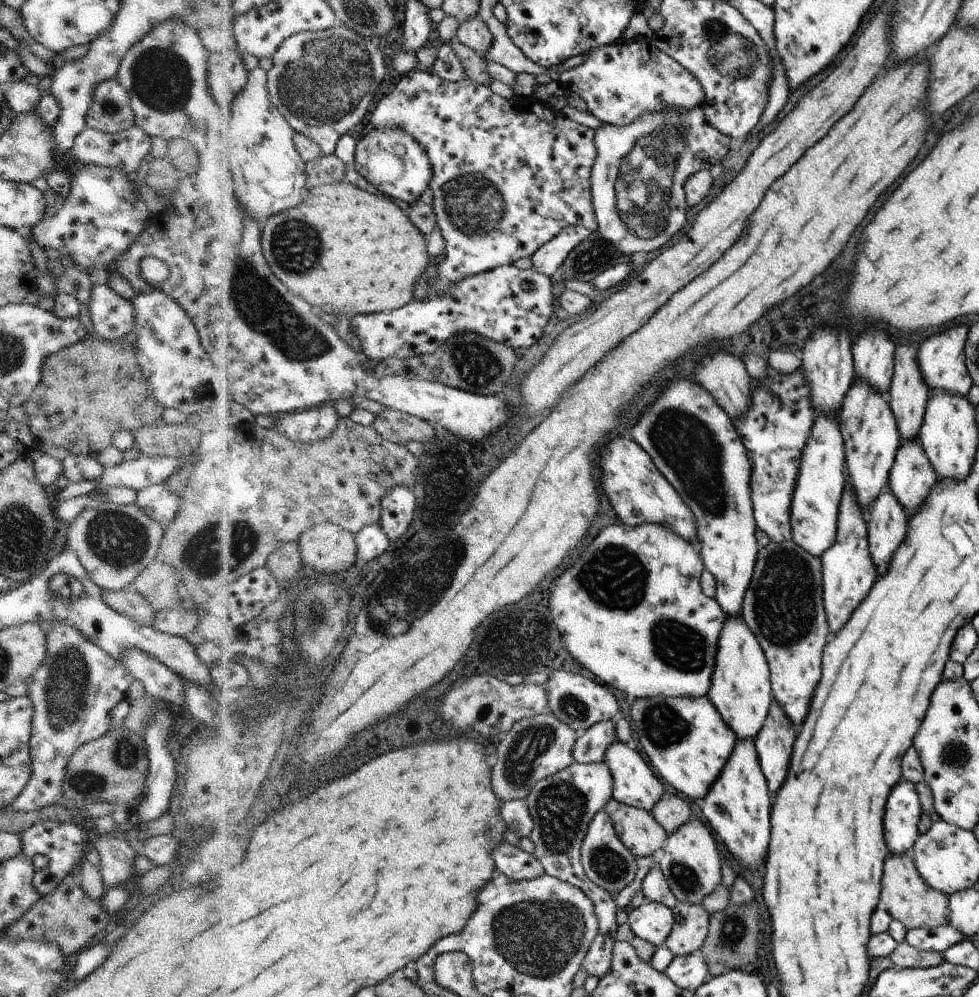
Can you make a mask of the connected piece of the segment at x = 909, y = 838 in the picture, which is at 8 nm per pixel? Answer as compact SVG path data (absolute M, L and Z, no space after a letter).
M900 782L900 790L888 802L888 844L891 854L912 852L919 838L918 823L923 814L912 782Z

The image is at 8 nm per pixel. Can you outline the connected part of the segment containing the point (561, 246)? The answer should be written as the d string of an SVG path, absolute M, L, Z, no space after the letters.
M582 225L568 226L554 240L540 246L530 260L537 271L551 277L571 256L572 250L590 236L592 232Z

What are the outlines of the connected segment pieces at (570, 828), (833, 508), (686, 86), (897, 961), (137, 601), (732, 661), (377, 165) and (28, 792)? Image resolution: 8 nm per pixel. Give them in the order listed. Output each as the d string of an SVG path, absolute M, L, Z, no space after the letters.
M602 761L588 764L573 763L567 769L536 782L531 793L525 798L533 820L533 829L529 836L534 844L533 854L543 863L545 873L577 886L594 904L599 934L596 934L583 966L588 977L598 976L600 979L611 969L612 950L615 949L616 931L619 926L616 921L617 906L615 896L588 878L583 869L582 848L591 821L613 798L613 793L614 779L611 770Z
M820 412L820 418L815 418L816 426L812 426L811 437L804 446L804 456L800 458L800 476L796 478L796 490L791 506L792 541L808 554L820 557L836 542L838 533L839 506L842 504L845 490L847 451L844 450L844 436L840 430L839 416Z
M647 38L629 43L619 39L587 54L584 64L562 72L557 81L567 92L578 94L586 102L587 111L602 123L628 126L646 112L664 108L684 112L704 102L704 88L698 78Z
M906 940L898 944L889 957L898 969L930 968L945 961L943 953L933 950L916 950L916 947L910 946Z
M102 589L102 600L112 608L117 610L136 624L150 626L154 622L154 616L157 613L155 608L138 592L130 589L108 590Z
M727 616L726 620L728 626L724 626L724 642L720 642L720 666L716 666L716 682L711 682L707 696L723 715L724 722L735 731L736 739L755 740L763 730L774 701L770 664L743 616Z
M375 128L359 140L355 167L368 180L379 187L380 193L389 195L403 204L416 204L428 192L434 180L434 164L424 146L402 128Z
M68 623L54 626L46 635L46 660L29 679L28 698L34 704L30 750L32 776L7 810L28 812L62 802L64 774L72 755L87 742L109 731L110 712L124 697L135 678L110 654L86 640Z

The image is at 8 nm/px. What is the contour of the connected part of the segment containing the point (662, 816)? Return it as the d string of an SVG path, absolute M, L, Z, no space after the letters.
M670 792L662 794L662 799L656 802L656 806L652 808L651 813L663 825L667 834L674 834L692 816L692 810L686 804L686 800Z

